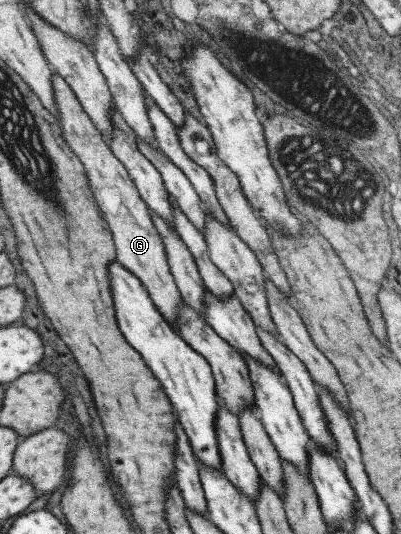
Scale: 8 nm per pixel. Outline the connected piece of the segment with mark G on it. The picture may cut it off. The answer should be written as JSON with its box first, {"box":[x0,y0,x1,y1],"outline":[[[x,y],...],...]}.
{"box":[52,72,183,331],"outline":[[[53,72],[52,87],[62,128],[62,137],[84,166],[94,199],[97,201],[103,218],[107,221],[112,232],[112,239],[116,248],[116,260],[139,278],[163,318],[178,331],[178,310],[183,302],[182,295],[169,270],[170,266],[167,262],[164,240],[153,224],[148,206],[140,197],[128,170],[112,153],[107,140],[101,136],[95,123],[84,111],[68,82],[65,82],[62,76]]]}

